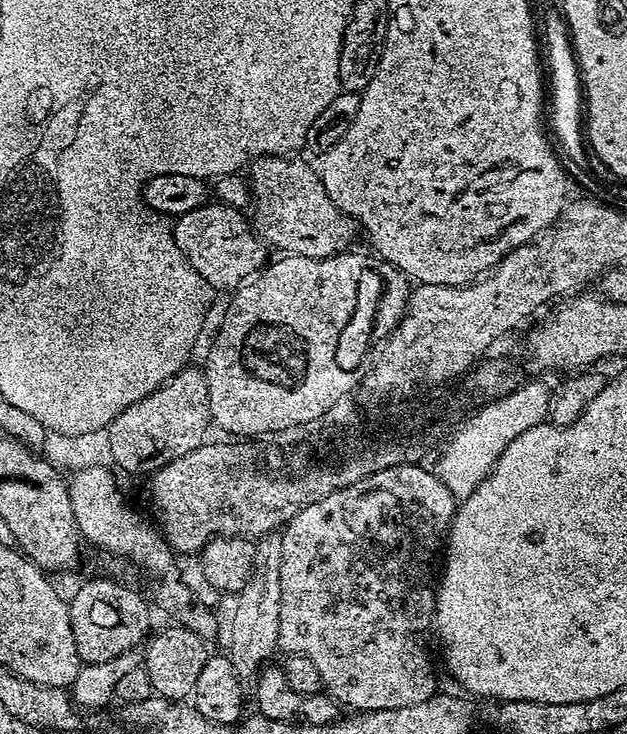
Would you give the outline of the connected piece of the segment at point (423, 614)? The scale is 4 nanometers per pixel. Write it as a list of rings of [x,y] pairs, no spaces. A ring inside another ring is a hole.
[[[419,463],[415,464],[399,464],[398,466],[390,466],[386,470],[382,470],[378,473],[378,478],[369,478],[367,480],[359,480],[358,483],[350,485],[348,488],[339,488],[337,492],[331,492],[326,498],[322,498],[318,502],[313,504],[305,504],[300,508],[298,512],[291,517],[283,525],[282,528],[282,548],[281,548],[281,562],[279,566],[280,584],[281,584],[281,606],[280,613],[278,614],[278,636],[279,647],[285,648],[285,653],[299,654],[310,658],[311,662],[314,662],[314,666],[317,668],[318,674],[321,676],[321,682],[323,687],[327,689],[329,693],[341,705],[349,704],[349,709],[359,710],[361,712],[373,712],[374,710],[390,710],[391,708],[401,708],[402,706],[410,706],[411,704],[417,704],[418,702],[426,702],[437,691],[436,680],[432,677],[432,668],[428,665],[428,652],[424,649],[424,635],[430,632],[430,629],[434,624],[434,613],[436,611],[436,594],[434,591],[434,576],[432,580],[432,571],[437,571],[438,568],[438,553],[442,548],[442,538],[447,537],[448,530],[452,526],[452,517],[456,515],[458,507],[458,501],[455,496],[450,494],[450,490],[446,490],[446,486],[442,486],[442,482],[436,477],[435,471],[429,470],[428,472],[424,468],[420,468]]]

